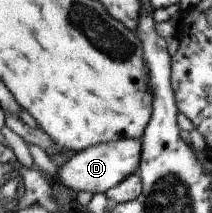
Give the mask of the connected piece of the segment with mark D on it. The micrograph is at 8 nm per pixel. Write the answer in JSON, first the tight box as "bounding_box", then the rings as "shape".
{"bounding_box":[55,139,141,194],"shape":[[[122,139],[90,145],[69,155],[66,162],[56,166],[55,178],[72,194],[78,191],[89,191],[92,194],[106,192],[129,174],[137,171],[141,153],[140,141],[141,139]]]}

